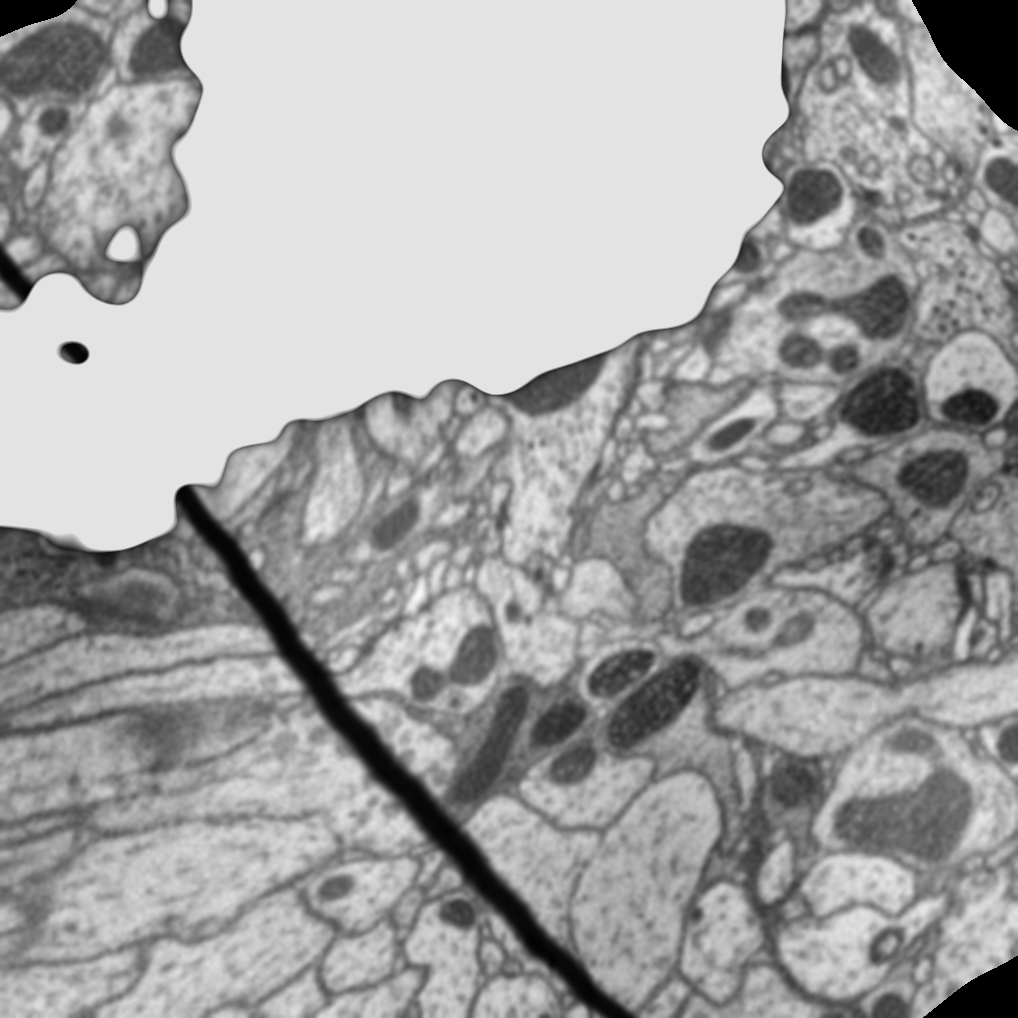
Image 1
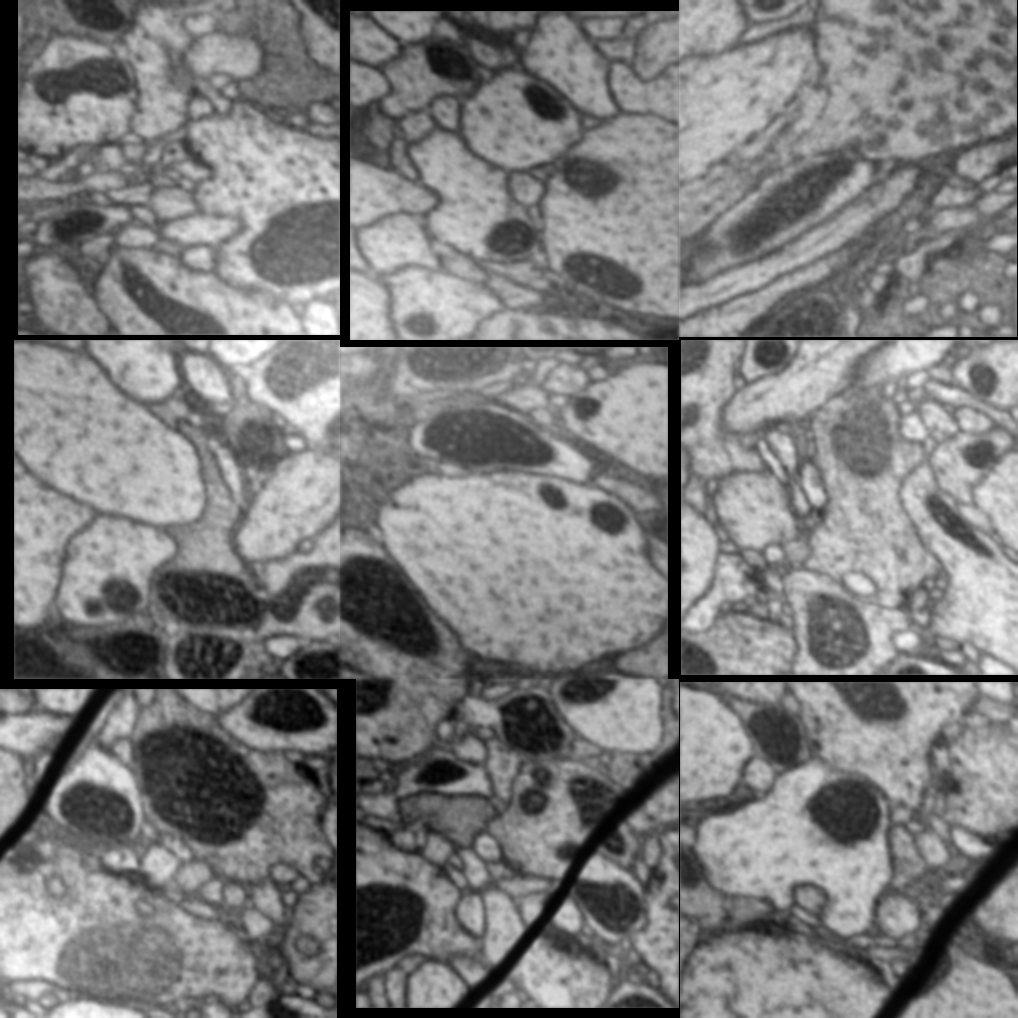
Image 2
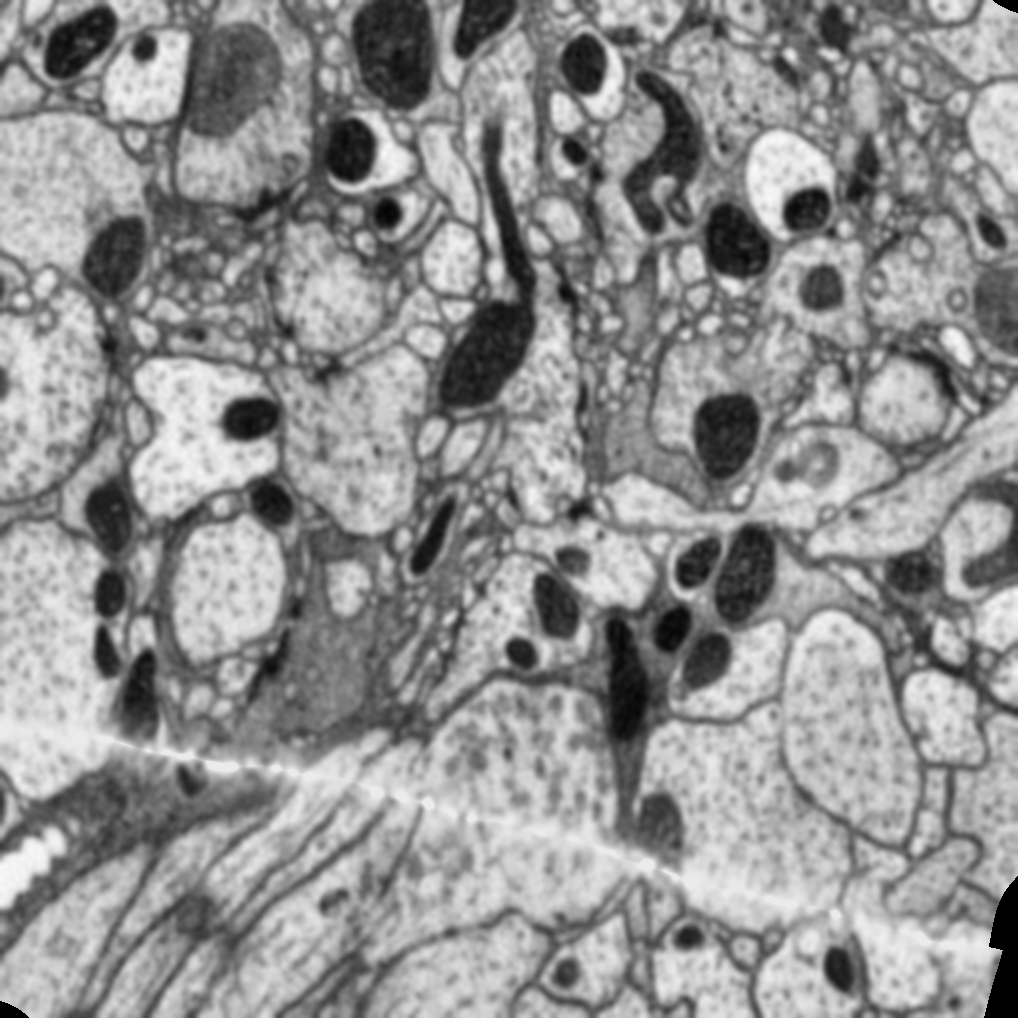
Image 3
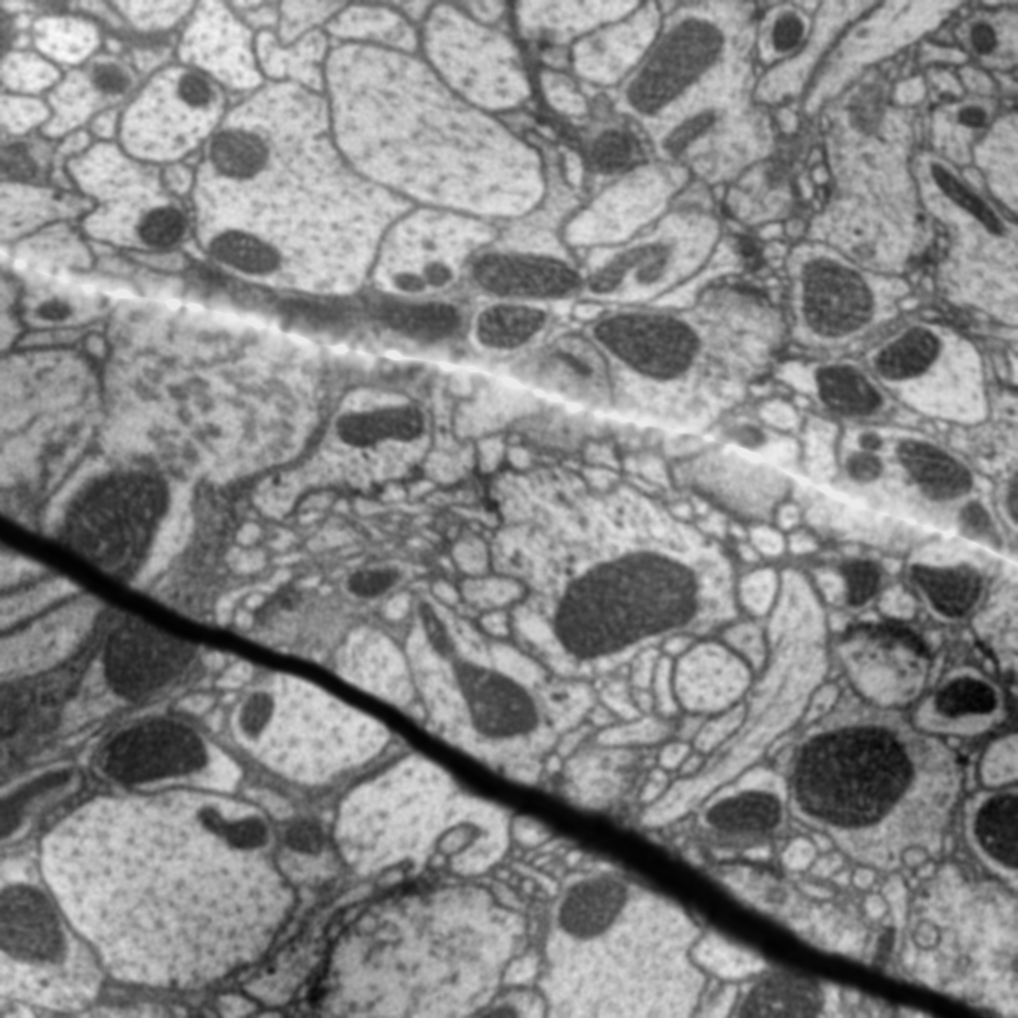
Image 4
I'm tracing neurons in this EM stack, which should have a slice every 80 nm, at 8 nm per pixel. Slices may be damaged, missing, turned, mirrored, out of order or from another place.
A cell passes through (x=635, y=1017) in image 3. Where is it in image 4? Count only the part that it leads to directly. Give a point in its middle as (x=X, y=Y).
(x=52, y=246)

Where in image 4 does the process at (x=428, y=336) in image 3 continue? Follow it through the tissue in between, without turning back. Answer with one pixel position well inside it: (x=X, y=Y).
(x=615, y=694)

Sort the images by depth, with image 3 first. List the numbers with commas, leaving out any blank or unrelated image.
3, 1, 2, 4

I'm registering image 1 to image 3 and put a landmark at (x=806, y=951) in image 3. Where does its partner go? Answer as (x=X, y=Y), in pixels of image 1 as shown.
(x=532, y=999)

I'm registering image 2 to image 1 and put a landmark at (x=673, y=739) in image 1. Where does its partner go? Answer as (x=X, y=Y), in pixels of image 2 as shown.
(x=205, y=552)

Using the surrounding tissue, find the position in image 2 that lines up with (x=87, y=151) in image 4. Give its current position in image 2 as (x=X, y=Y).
(x=423, y=138)

